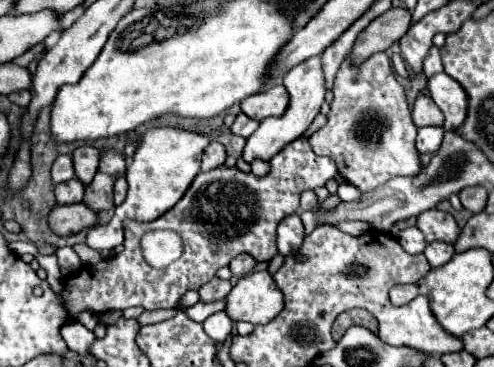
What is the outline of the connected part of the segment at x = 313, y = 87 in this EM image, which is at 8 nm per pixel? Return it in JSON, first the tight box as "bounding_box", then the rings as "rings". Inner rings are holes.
{"bounding_box":[242,57,326,163],"rings":[[[312,57],[306,59],[304,63],[296,65],[284,75],[284,87],[290,93],[290,105],[288,111],[282,117],[268,117],[260,121],[260,127],[254,131],[254,135],[246,141],[242,157],[252,163],[256,157],[270,161],[284,145],[288,145],[292,139],[298,139],[304,135],[304,131],[310,127],[314,117],[320,113],[320,105],[324,103],[324,93],[326,93],[326,79],[324,79],[324,69],[322,69],[322,57]]]}

